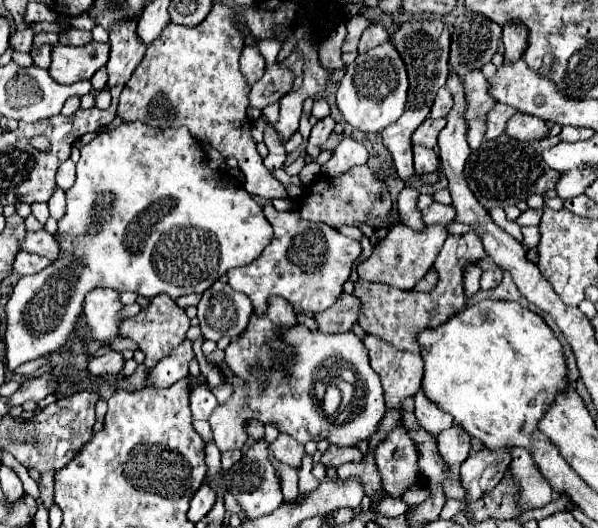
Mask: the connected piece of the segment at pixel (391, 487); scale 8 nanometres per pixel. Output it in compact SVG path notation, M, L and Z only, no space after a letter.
M406 427L394 429L380 447L376 447L376 465L382 475L384 491L390 497L402 497L418 479L418 443Z

